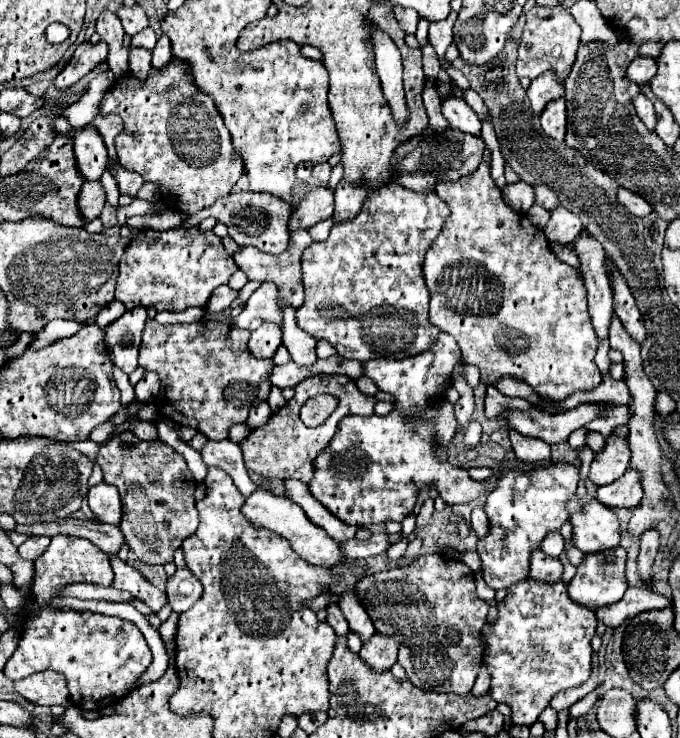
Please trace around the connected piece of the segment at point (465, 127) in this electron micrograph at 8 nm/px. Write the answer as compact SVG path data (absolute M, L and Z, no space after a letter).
M450 98L442 104L442 114L448 118L448 122L452 124L452 128L458 128L460 132L472 134L472 136L480 136L482 124L476 116L476 112L460 98Z

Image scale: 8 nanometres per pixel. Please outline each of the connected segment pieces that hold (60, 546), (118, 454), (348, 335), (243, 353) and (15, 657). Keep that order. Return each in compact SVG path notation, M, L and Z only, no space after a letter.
M70 536L52 538L48 550L34 564L36 564L36 574L34 574L34 582L32 582L32 590L34 590L32 600L38 604L50 602L58 588L72 584L72 582L92 582L92 584L112 586L112 580L114 580L114 572L108 562L108 554L100 552L88 540L80 540L80 538L70 538Z
M124 432L104 444L94 462L102 468L104 482L116 486L120 492L124 508L120 530L138 560L146 564L172 562L174 550L198 528L198 512L194 508L196 482L186 460L162 440L146 442L132 432Z
M390 182L386 188L382 188L380 192L376 190L372 194L370 200L364 202L362 206L362 212L356 216L356 220L352 222L344 222L344 224L334 224L332 230L330 230L330 236L328 240L324 242L318 242L318 244L312 244L308 250L304 250L302 254L302 276L304 276L304 288L306 288L306 300L304 304L298 308L296 312L296 320L298 320L298 326L312 334L314 338L324 338L328 340L340 356L344 358L352 358L352 360L372 360L372 358L384 358L384 356L394 356L394 358L410 358L410 356L416 356L424 350L430 348L430 344L436 340L438 336L438 328L432 326L428 322L428 300L430 300L430 294L428 294L428 288L424 284L424 276L422 276L422 262L424 262L424 254L426 250L430 248L430 244L436 240L436 236L440 234L442 230L442 224L444 220L448 218L450 214L450 208L444 204L444 200L440 200L440 196L436 194L418 194L418 192L412 192L408 188L404 188L402 184L396 184L396 182Z
M148 320L140 344L140 366L144 370L152 370L160 376L162 388L154 398L158 412L170 418L178 426L190 426L202 432L210 440L226 440L228 428L232 424L242 424L248 418L248 412L258 402L264 402L270 394L272 382L268 382L268 372L272 370L272 360L258 360L248 352L250 330L244 328L228 328L216 322L192 322L192 324L158 324L156 320Z
M40 608L38 612L24 612L20 642L6 662L4 674L10 680L20 680L44 670L60 672L66 678L72 704L80 710L100 712L134 690L150 662L152 652L142 632L126 620L92 612Z

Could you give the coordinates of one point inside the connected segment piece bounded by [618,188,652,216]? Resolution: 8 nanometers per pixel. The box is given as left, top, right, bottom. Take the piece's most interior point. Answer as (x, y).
(631, 200)

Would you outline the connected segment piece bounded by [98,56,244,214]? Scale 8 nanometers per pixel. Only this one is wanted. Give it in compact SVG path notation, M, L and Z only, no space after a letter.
M172 56L164 68L152 68L146 80L136 80L132 74L116 80L100 100L98 112L116 112L122 118L128 132L116 136L116 154L120 164L124 164L128 170L138 172L146 182L156 184L160 188L160 200L170 210L196 214L198 210L212 206L218 198L228 196L232 186L244 174L244 164L238 152L232 148L230 132L224 126L214 100L208 94L200 92L192 80L188 64L176 56Z

